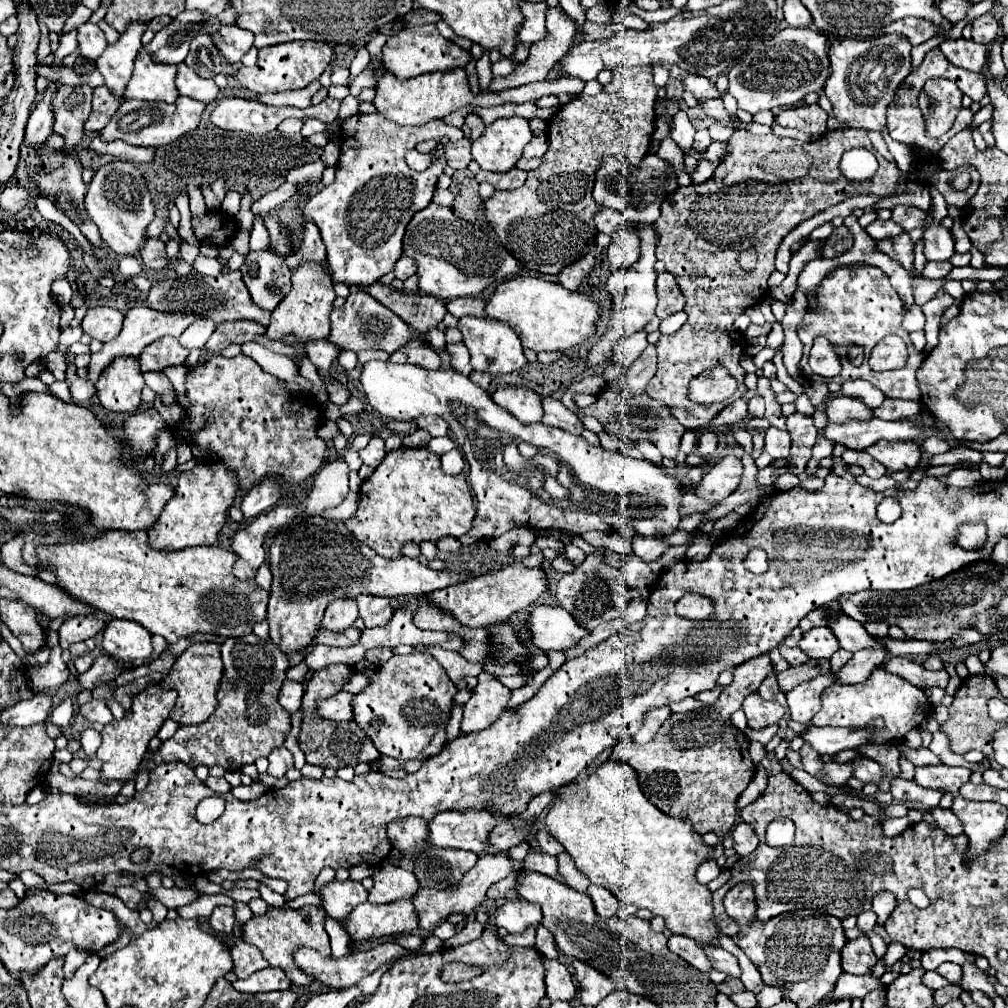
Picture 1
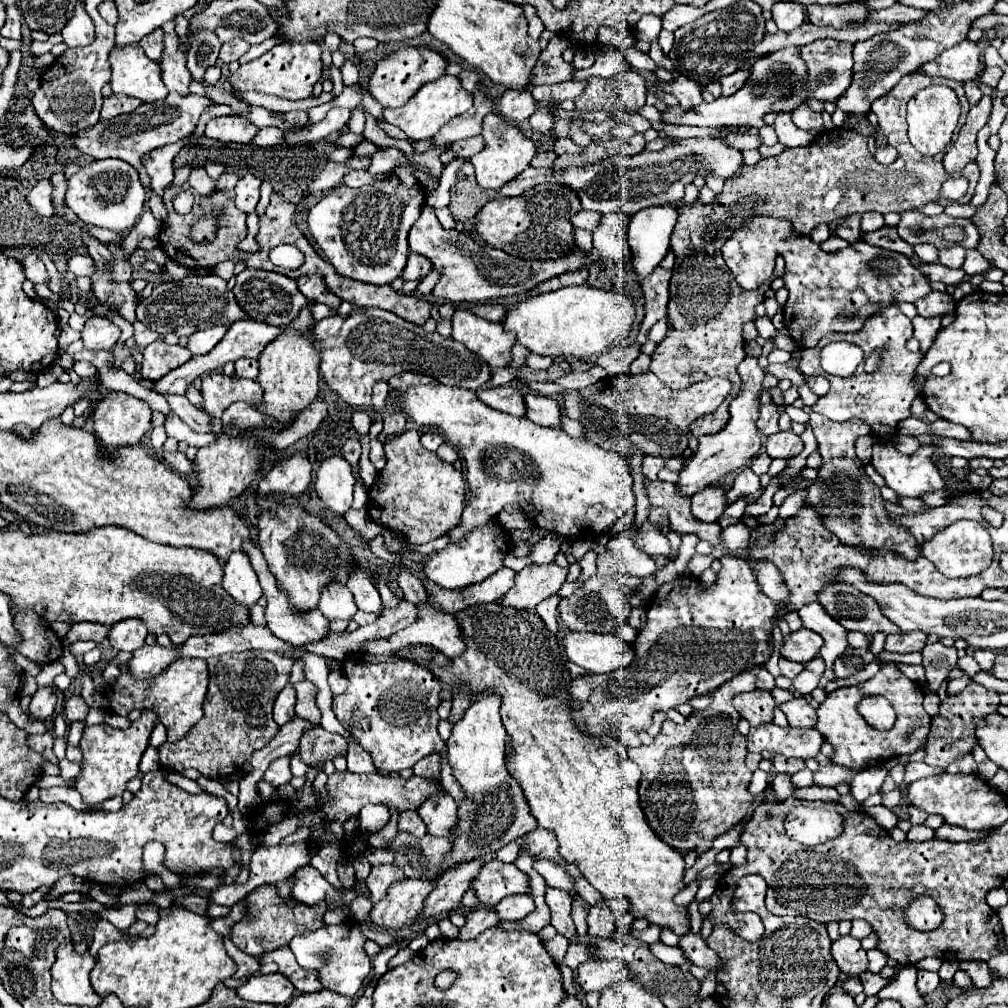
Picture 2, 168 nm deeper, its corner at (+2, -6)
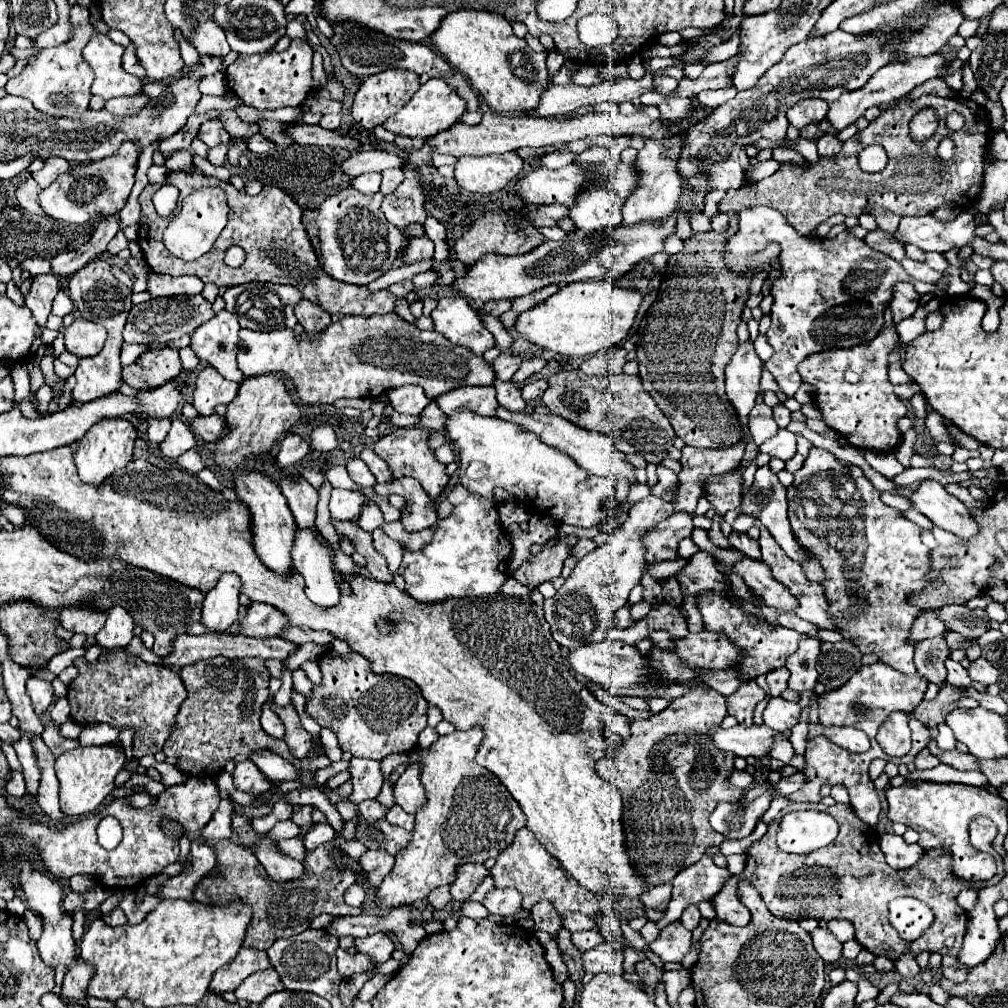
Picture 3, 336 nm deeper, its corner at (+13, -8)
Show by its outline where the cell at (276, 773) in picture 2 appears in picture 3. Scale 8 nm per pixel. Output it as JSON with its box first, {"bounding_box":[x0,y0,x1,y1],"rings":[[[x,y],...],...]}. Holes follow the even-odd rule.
{"bounding_box":[233,761,273,795],"rings":[[[243,761],[243,763],[237,763],[235,771],[233,771],[233,781],[235,781],[235,787],[241,789],[241,791],[247,791],[251,795],[259,795],[259,793],[265,793],[269,791],[273,785],[271,781],[259,771],[259,767],[251,761]]]}

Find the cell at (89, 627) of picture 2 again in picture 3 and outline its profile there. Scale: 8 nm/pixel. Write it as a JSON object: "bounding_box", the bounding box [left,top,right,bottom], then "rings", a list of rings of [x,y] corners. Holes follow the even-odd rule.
{"bounding_box":[59,609,105,637],"rings":[[[63,609],[59,613],[59,621],[67,631],[83,633],[87,637],[99,633],[105,623],[105,617],[105,613],[83,613],[83,609]]]}

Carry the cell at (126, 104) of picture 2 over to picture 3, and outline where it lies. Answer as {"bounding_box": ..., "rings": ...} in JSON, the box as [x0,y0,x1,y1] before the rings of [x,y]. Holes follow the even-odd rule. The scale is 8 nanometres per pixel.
{"bounding_box":[105,95,149,115],"rings":[[[139,95],[139,97],[113,97],[105,101],[105,111],[113,113],[113,115],[135,115],[139,113],[139,109],[143,109],[143,105],[147,105],[149,97],[147,95]]]}

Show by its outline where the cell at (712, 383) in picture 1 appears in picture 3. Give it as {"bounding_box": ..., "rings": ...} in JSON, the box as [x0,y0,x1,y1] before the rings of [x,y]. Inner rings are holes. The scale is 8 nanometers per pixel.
{"bounding_box":[543,371,675,463],"rings":[[[561,371],[549,377],[549,389],[543,393],[543,405],[549,407],[553,415],[565,417],[573,425],[589,431],[599,431],[611,437],[619,451],[623,453],[639,453],[649,463],[659,463],[667,457],[669,447],[673,447],[675,429],[669,419],[657,407],[655,399],[643,389],[639,375],[601,375],[589,377],[579,371]],[[619,377],[619,381],[611,381]],[[625,379],[625,381],[623,381]]]}

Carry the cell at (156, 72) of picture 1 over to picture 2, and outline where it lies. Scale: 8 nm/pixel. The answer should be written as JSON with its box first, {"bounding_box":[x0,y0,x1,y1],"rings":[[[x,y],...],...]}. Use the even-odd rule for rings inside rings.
{"bounding_box":[108,47,168,103],"rings":[[[114,47],[108,61],[112,67],[110,87],[114,93],[124,93],[146,103],[166,99],[168,89],[160,79],[160,65],[152,63],[142,47]]]}

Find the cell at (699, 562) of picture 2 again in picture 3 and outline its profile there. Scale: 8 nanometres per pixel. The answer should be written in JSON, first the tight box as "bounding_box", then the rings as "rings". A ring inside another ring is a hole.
{"bounding_box":[645,513,693,563],"rings":[[[673,513],[669,519],[661,521],[655,527],[655,533],[649,533],[645,537],[649,563],[681,559],[677,553],[677,543],[685,537],[691,537],[691,531],[693,517],[689,513]]]}

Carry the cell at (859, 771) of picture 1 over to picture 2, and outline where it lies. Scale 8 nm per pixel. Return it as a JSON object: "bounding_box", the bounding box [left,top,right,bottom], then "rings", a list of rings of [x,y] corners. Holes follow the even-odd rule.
{"bounding_box":[814,765,856,787],"rings":[[[828,765],[828,767],[820,767],[818,771],[814,771],[814,783],[824,785],[824,787],[836,787],[838,783],[848,783],[854,773],[856,771],[850,771],[846,767]]]}

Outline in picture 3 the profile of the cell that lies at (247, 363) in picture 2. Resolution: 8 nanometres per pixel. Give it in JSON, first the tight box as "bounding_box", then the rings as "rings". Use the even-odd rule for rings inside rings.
{"bounding_box":[189,309,243,383],"rings":[[[223,309],[191,335],[189,347],[199,359],[213,365],[223,377],[241,383],[243,373],[235,365],[235,345],[239,343],[237,333],[237,317]]]}

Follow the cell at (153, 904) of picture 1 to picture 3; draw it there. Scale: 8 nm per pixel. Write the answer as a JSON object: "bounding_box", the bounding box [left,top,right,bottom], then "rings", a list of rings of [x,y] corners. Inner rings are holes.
{"bounding_box":[103,907,127,927],"rings":[[[117,907],[113,909],[109,915],[103,915],[103,921],[109,925],[109,927],[119,927],[119,925],[127,925],[127,917],[125,913]]]}

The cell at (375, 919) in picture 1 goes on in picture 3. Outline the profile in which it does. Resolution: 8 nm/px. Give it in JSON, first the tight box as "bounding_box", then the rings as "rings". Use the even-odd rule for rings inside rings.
{"bounding_box":[375,725,525,909],"rings":[[[473,725],[467,731],[453,731],[451,735],[439,737],[429,749],[413,753],[391,754],[385,759],[399,759],[399,763],[408,764],[423,761],[423,785],[427,789],[427,805],[415,815],[413,843],[399,853],[395,859],[393,871],[379,885],[375,895],[375,905],[379,909],[393,909],[405,903],[423,901],[435,887],[451,885],[455,881],[457,867],[463,863],[485,863],[489,857],[497,857],[515,837],[515,831],[525,827],[525,817],[505,785],[487,769],[475,763],[479,743],[483,741],[483,725]]]}

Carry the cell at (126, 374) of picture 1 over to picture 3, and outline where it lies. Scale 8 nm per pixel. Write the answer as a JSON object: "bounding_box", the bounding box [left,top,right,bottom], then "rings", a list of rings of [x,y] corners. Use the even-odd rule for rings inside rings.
{"bounding_box":[75,417,137,485],"rings":[[[113,417],[113,419],[101,419],[97,421],[83,439],[77,443],[75,451],[75,465],[79,469],[79,477],[87,483],[99,485],[101,481],[107,479],[107,475],[113,475],[117,469],[127,465],[133,457],[133,445],[137,439],[137,431],[131,421],[123,417]]]}

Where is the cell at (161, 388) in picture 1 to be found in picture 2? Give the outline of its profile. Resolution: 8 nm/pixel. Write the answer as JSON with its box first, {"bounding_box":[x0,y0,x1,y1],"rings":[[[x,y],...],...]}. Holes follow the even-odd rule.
{"bounding_box":[166,395,212,433],"rings":[[[166,395],[170,409],[196,433],[212,433],[212,417],[202,409],[194,407],[186,397]]]}

